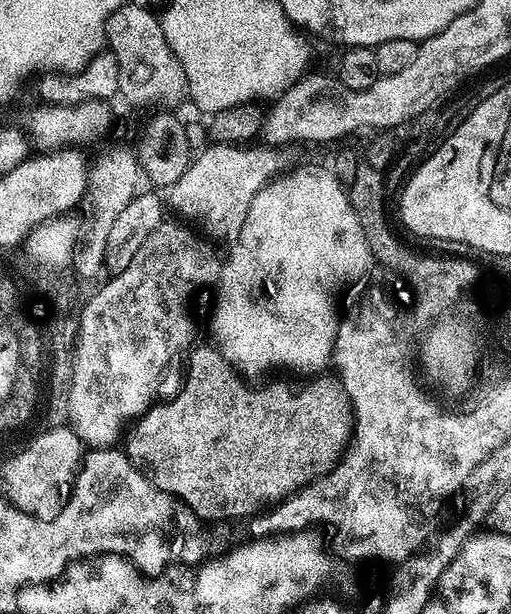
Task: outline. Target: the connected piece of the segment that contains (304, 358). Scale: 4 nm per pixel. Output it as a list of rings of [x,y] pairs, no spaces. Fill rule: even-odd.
[[[329,169],[304,170],[300,174],[292,175],[291,178],[285,178],[270,181],[252,200],[240,236],[229,247],[230,255],[227,258],[225,255],[222,273],[219,274],[216,283],[216,291],[218,290],[218,295],[214,298],[214,334],[218,337],[216,342],[222,355],[242,372],[258,370],[270,365],[291,366],[294,370],[310,370],[306,372],[325,371],[331,365],[334,356],[334,341],[340,321],[340,306],[334,303],[334,297],[349,282],[356,281],[369,266],[372,266],[370,245],[364,236],[364,228],[360,228],[360,220],[352,208],[349,193],[344,189],[343,183]]]

